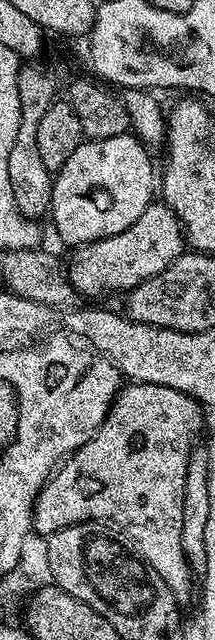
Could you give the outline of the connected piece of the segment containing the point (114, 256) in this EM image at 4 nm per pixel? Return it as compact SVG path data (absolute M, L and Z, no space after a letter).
M151 201L144 209L144 213L140 213L140 217L136 217L136 221L132 221L128 229L124 229L124 233L116 233L112 237L98 239L94 243L83 243L75 246L73 251L74 256L71 257L70 263L68 259L68 278L79 296L86 298L87 295L90 298L87 300L98 301L101 300L98 299L101 295L110 295L113 291L129 293L133 287L140 285L148 277L156 277L156 273L168 269L168 265L172 265L184 254L182 222L171 207L167 207L161 201Z

